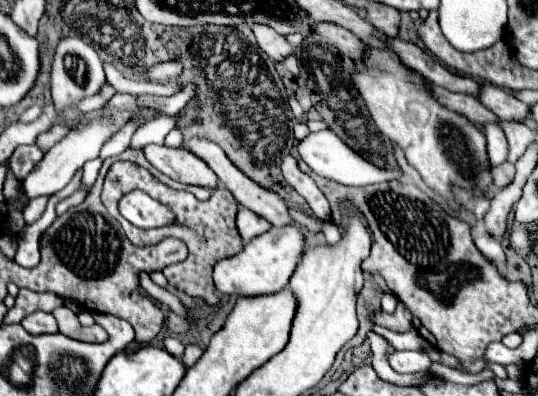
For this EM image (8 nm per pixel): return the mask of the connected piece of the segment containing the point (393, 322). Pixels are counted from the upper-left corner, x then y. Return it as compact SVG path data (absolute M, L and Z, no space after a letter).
M399 303L397 309L395 309L395 313L391 313L391 315L385 313L385 311L375 313L373 321L375 321L377 325L389 327L389 329L397 329L397 331L409 331L409 329L413 327L413 325L411 325L411 313L409 313L409 309L407 309L403 303Z

